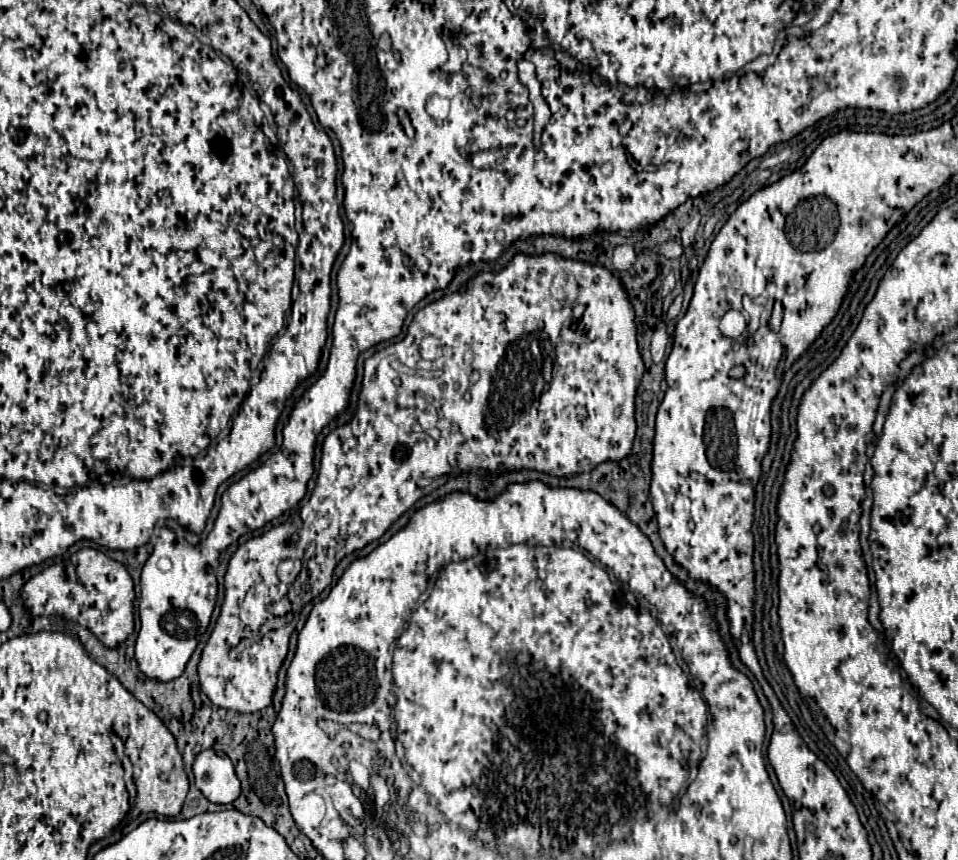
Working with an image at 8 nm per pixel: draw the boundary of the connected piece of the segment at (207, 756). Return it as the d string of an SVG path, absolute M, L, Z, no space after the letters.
M213 749L201 751L193 763L193 775L197 789L213 803L233 803L241 793L241 783L225 753Z

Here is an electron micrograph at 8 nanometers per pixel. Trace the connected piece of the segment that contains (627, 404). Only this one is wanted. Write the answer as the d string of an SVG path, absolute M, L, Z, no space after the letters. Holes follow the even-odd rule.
M515 255L515 259L513 259L513 261L511 261L503 271L499 271L499 273L495 273L495 271L491 271L491 273L479 273L479 275L473 279L473 283L469 283L469 287L467 287L463 293L447 295L447 297L443 297L443 299L439 299L439 301L435 301L435 303L427 305L423 311L419 311L419 313L415 315L415 319L413 319L411 327L409 327L407 337L405 337L401 343L389 345L389 347L385 347L385 349L377 351L375 355L371 355L371 357L365 361L363 391L361 391L361 397L359 397L359 409L357 409L357 415L355 415L347 425L337 427L333 433L329 433L329 435L325 437L325 443L323 443L323 455L321 455L321 467L319 467L319 477L317 477L317 485L315 485L315 489L313 489L313 493L311 493L311 501L309 501L307 505L303 505L303 507L301 507L301 511L299 511L299 519L301 519L301 521L291 523L291 525L289 525L289 523L277 525L277 527L273 527L271 531L267 531L265 535L249 539L249 541L247 541L245 545L241 545L241 547L235 551L235 555L231 557L229 567L227 567L227 573L225 573L225 601L223 601L223 607L221 607L221 615L219 615L219 619L217 619L215 631L213 631L211 639L207 641L207 645L205 645L205 649L203 649L203 655L201 655L201 661L199 661L199 681L201 681L201 689L203 689L203 693L211 699L211 703L213 703L213 705L217 705L217 707L223 707L223 709L239 711L239 713L255 713L255 711L261 711L261 709L265 709L265 707L269 707L269 705L271 705L271 697L273 697L273 693L275 693L275 683L277 683L277 673L279 673L279 667L281 667L281 663L283 663L283 659L285 659L285 655L287 655L289 635L291 635L291 631L295 629L295 625L293 625L293 617L289 615L289 613L291 613L291 603L289 603L287 595L283 595L283 599L279 599L277 565L279 565L283 559L303 559L303 557L305 557L307 547L315 543L315 567L317 567L317 581L331 581L331 575L333 575L335 565L337 565L337 563L339 563L347 553L353 553L355 549L361 549L361 547L365 547L367 543L371 543L371 541L379 539L379 537L381 537L381 535L391 527L391 523L395 523L395 519L399 519L399 517L401 517L401 515L403 515L403 513L405 513L405 511L407 511L407 509L417 501L417 499L421 499L423 495L427 495L427 493L431 493L433 489L437 489L439 485L443 485L443 483L449 479L449 475L455 475L455 469L457 469L457 473L461 473L461 469L459 469L459 467L463 467L463 471L471 471L471 469L489 469L489 471L495 471L495 473L497 473L497 471L523 469L523 467L525 467L525 469L537 469L537 471L543 471L543 473L549 473L549 475L557 475L557 477L571 477L571 475L575 475L575 473L591 471L591 467L595 467L595 465L599 465L599 463L603 463L603 461L607 461L607 459L623 459L623 457L627 457L627 455L631 453L633 439L635 439L635 417L633 417L633 411L635 411L635 391L637 391L639 379L641 379L641 375L643 375L643 371L645 371L643 359L641 359L641 355L639 355L637 339L635 339L637 329L635 329L633 317L635 317L635 313L633 313L633 307L631 307L631 303L629 303L629 299L627 299L627 293L625 293L625 291L623 291L623 287L621 287L621 281L619 281L619 279L617 279L609 269L605 269L605 267L591 267L591 265L587 265L587 263L575 263L573 259L559 259L559 255L539 255L539 257ZM571 273L585 275L585 291L581 291L583 287L579 287L577 277L575 277L575 275L571 275ZM577 307L581 307L581 311L585 311L585 313L583 313L583 317L579 317L579 319L575 319L575 317L573 317ZM567 315L569 315L569 323L571 323L571 327L581 329L581 331L585 333L587 341L583 341L583 343L567 343L567 341L563 341L563 339L561 339L561 329L563 329L563 325L567 323ZM425 335L435 335L435 337L443 343L443 355L441 355L439 359L435 359L435 361L427 361L427 359L423 359L423 357L419 355L419 343L423 341L423 337L425 337Z

